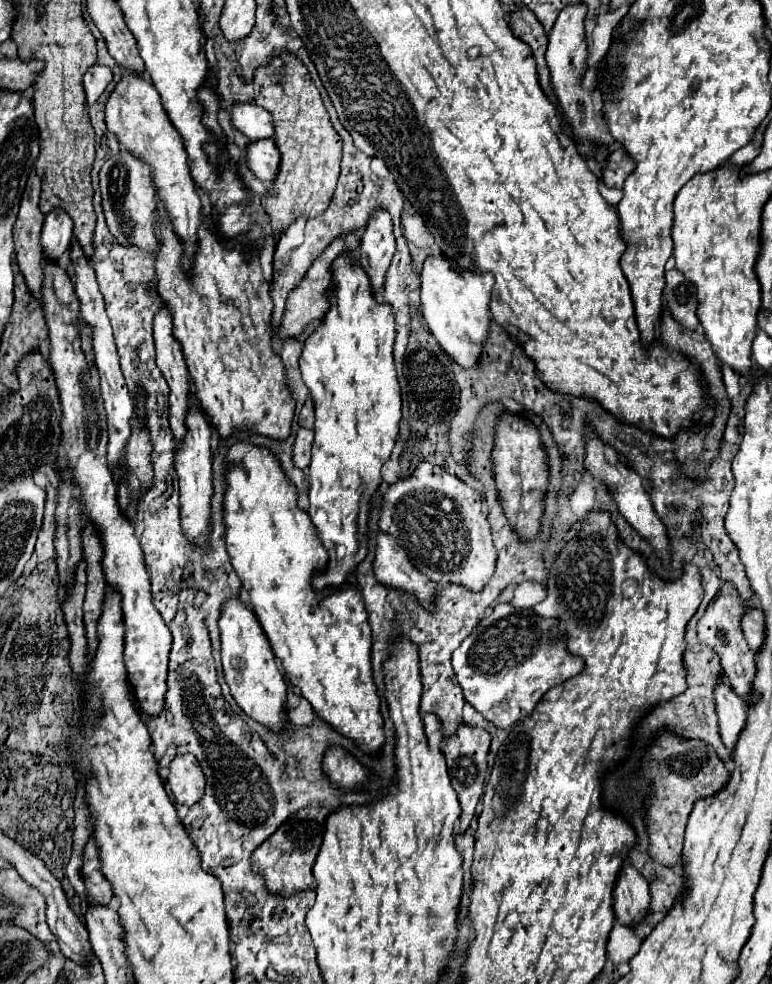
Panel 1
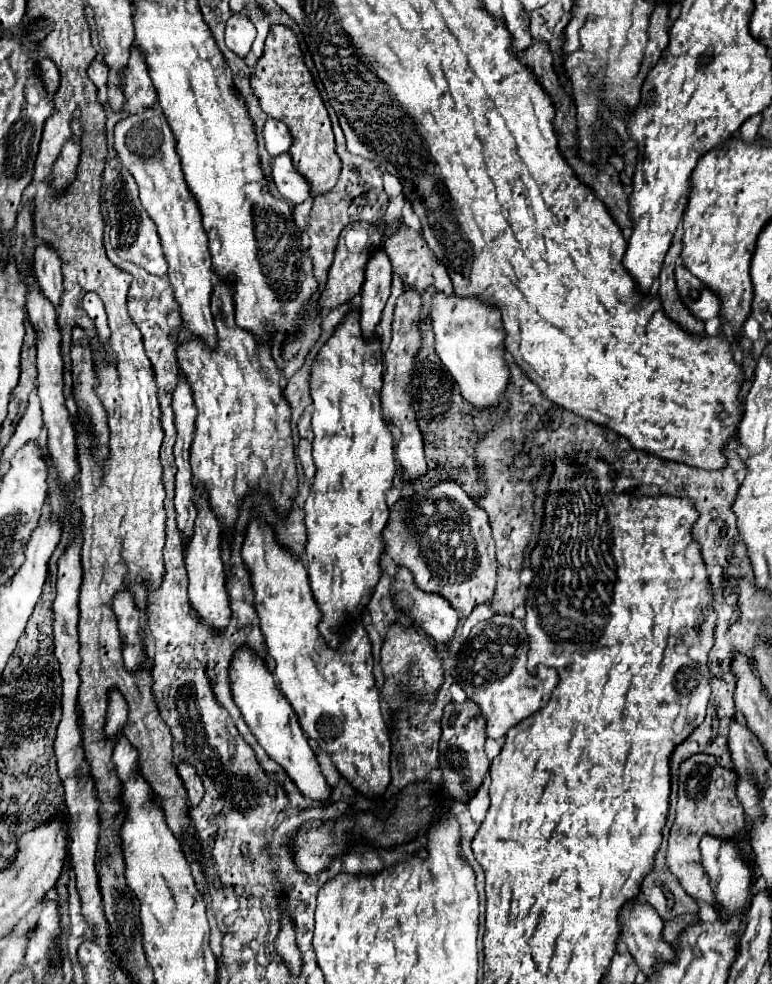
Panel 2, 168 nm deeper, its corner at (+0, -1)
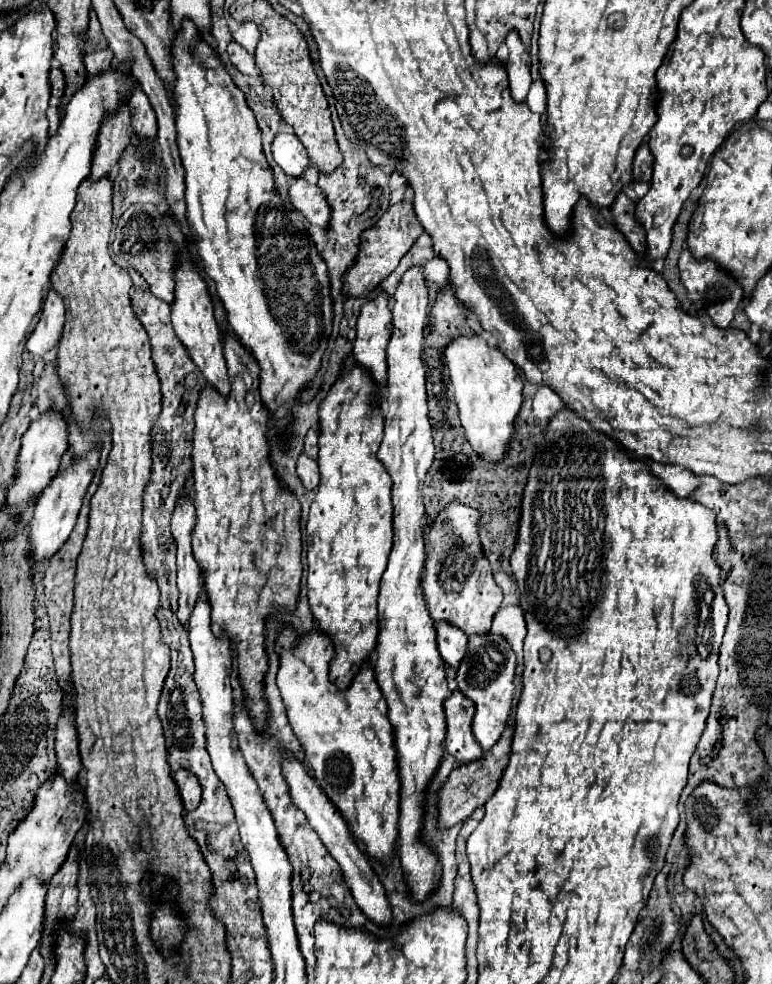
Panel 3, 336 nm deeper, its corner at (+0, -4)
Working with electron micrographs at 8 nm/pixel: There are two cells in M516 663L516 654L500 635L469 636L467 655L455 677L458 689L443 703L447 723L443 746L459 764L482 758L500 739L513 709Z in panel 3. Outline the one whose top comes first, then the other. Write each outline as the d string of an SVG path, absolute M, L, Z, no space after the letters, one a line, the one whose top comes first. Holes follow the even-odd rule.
M493 632L484 636L469 636L467 655L464 657L457 675L458 689L474 702L474 720L471 733L483 752L493 749L507 726L515 695L515 669L517 657L506 639Z
M456 689L446 698L443 707L447 723L443 741L445 750L454 756L459 764L482 758L484 752L471 733L471 721L474 720L475 712L474 702Z

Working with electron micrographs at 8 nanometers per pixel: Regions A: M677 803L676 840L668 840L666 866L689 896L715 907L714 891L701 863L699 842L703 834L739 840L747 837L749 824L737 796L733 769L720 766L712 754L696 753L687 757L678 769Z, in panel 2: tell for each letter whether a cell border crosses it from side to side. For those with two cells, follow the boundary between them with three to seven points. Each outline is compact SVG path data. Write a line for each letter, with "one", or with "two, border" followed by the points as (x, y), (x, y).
A: one

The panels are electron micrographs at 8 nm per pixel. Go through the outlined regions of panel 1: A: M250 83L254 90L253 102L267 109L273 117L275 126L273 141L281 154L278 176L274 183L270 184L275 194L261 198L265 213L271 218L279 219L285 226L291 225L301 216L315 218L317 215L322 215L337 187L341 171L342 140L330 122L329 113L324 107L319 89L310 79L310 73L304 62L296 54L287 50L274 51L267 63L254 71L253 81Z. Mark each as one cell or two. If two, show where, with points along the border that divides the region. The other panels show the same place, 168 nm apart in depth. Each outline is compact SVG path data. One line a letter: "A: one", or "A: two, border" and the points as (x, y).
A: one

